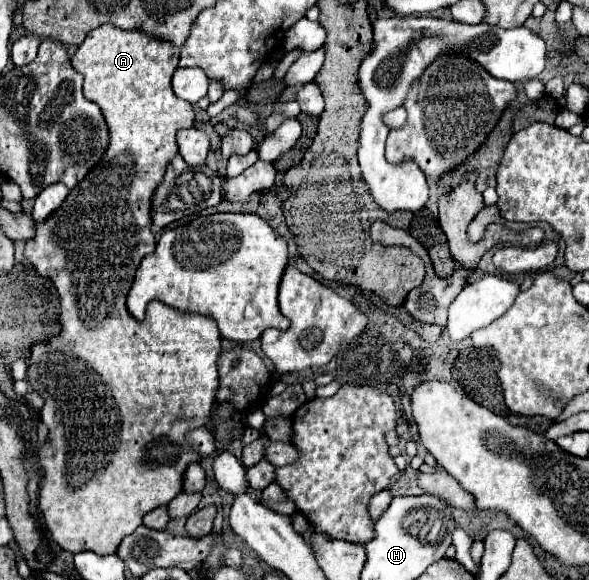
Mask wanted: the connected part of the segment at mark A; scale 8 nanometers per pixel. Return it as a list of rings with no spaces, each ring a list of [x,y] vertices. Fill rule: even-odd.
[[[113,23],[101,25],[99,29],[93,29],[85,37],[85,41],[79,45],[75,55],[71,57],[71,63],[85,77],[85,83],[83,83],[85,97],[101,107],[101,111],[107,119],[107,125],[109,125],[111,141],[109,141],[109,147],[107,147],[103,161],[79,183],[79,187],[69,191],[61,209],[57,209],[45,223],[37,223],[37,235],[33,239],[29,239],[25,245],[25,255],[35,265],[37,273],[41,277],[49,277],[53,281],[53,285],[57,287],[59,297],[61,297],[61,309],[63,309],[63,315],[59,315],[59,323],[63,327],[61,335],[53,337],[51,341],[33,345],[27,375],[29,375],[31,387],[45,399],[41,419],[49,427],[49,441],[47,441],[47,445],[43,445],[39,449],[39,457],[37,457],[39,467],[45,471],[45,477],[41,479],[39,509],[45,517],[45,523],[47,523],[47,529],[51,531],[53,541],[57,541],[63,549],[67,549],[71,553],[79,553],[79,551],[95,551],[97,555],[115,553],[119,543],[143,523],[145,513],[149,513],[151,509],[155,509],[159,505],[167,505],[175,495],[179,495],[183,491],[185,469],[191,463],[201,463],[199,455],[195,455],[195,449],[191,449],[185,435],[187,435],[187,431],[193,431],[193,429],[201,427],[203,423],[207,423],[211,419],[211,411],[215,407],[215,393],[219,387],[217,361],[219,361],[219,355],[223,351],[221,349],[221,333],[217,329],[217,323],[211,317],[203,317],[203,315],[195,315],[195,313],[181,313],[181,311],[157,300],[153,300],[147,305],[143,321],[133,319],[125,307],[127,263],[137,263],[139,259],[143,259],[143,255],[139,257],[141,251],[145,251],[145,255],[147,255],[149,247],[155,247],[155,235],[151,231],[151,195],[153,195],[155,187],[159,185],[159,181],[163,179],[167,163],[177,155],[177,141],[175,141],[177,131],[191,127],[193,119],[195,119],[193,105],[179,99],[171,89],[171,77],[173,77],[173,71],[177,69],[177,61],[179,61],[179,49],[171,47],[171,43],[167,43],[167,39],[155,39],[155,37],[143,35],[141,31],[123,31],[123,29],[115,27]],[[121,247],[131,247],[131,253],[125,255],[125,259],[121,259]]]

